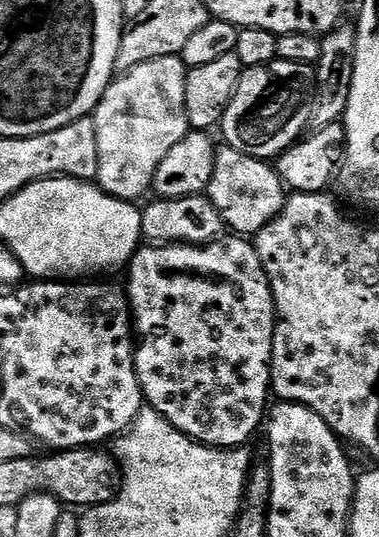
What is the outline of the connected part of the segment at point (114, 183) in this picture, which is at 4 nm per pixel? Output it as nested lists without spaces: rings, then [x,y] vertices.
[[[181,55],[165,56],[164,58],[152,58],[148,62],[140,62],[140,66],[132,66],[128,71],[115,75],[114,79],[110,81],[106,88],[106,93],[100,98],[97,108],[92,113],[94,125],[96,126],[96,150],[98,151],[98,178],[96,183],[109,196],[114,196],[118,200],[141,201],[141,196],[145,192],[149,193],[151,191],[154,175],[160,166],[160,162],[164,162],[164,158],[168,158],[172,146],[176,146],[176,142],[183,140],[186,133],[191,131],[188,114],[184,106],[184,86],[186,85],[187,71],[186,63],[182,61]]]

